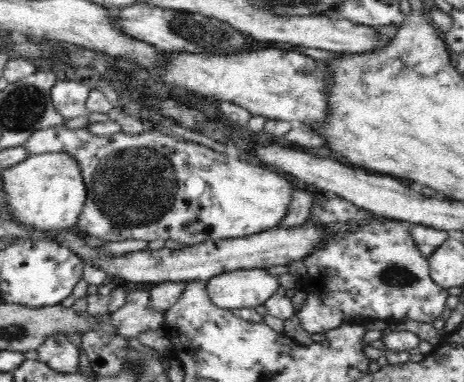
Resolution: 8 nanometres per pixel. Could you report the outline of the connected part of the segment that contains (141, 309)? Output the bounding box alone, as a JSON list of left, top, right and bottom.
[110,290,164,340]

